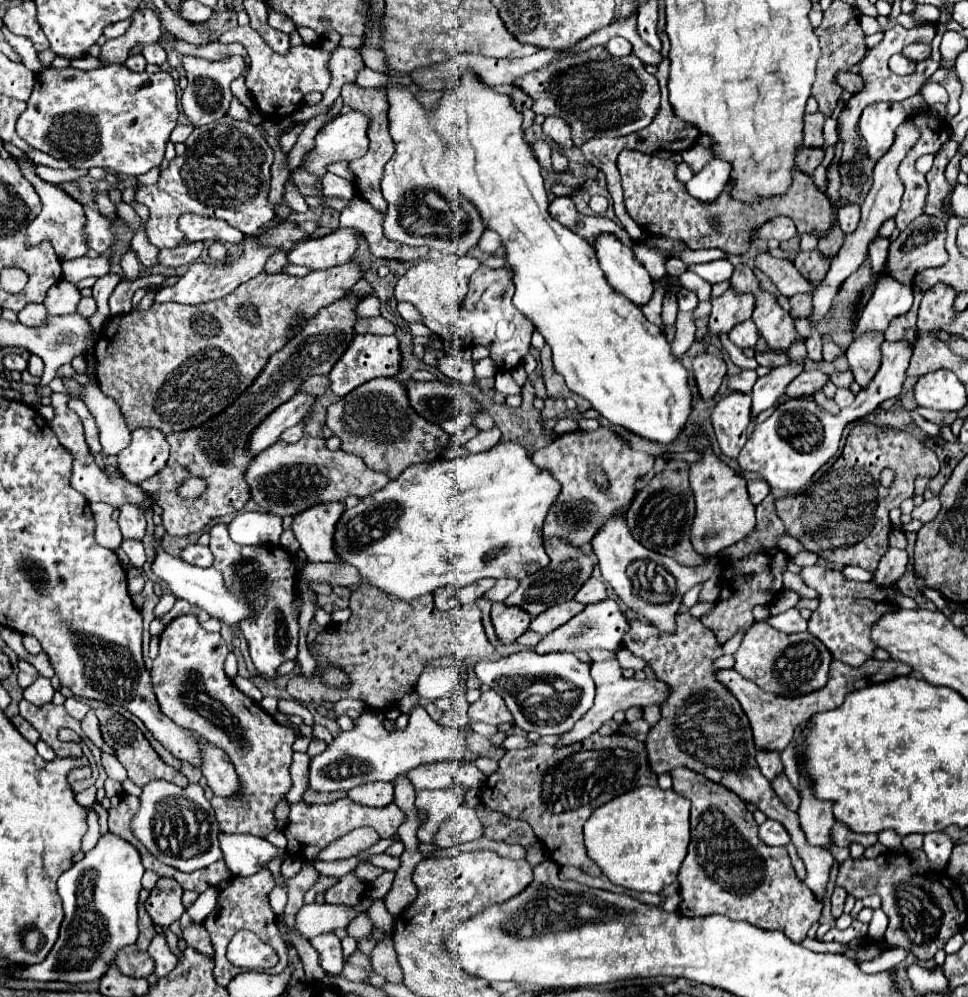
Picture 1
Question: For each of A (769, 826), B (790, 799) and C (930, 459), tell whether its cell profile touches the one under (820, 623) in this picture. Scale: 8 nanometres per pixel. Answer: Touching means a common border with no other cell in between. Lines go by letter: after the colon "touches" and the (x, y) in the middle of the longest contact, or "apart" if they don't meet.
A: apart
B: apart
C: touches (829, 564)

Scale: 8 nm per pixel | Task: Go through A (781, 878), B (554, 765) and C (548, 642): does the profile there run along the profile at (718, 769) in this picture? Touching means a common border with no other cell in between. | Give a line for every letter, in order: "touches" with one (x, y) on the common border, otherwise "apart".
A: touches (708, 779)
B: touches (648, 760)
C: touches (626, 632)

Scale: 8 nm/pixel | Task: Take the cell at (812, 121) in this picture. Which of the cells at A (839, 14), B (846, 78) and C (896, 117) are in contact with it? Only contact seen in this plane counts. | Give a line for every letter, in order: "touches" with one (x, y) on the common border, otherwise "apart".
A: touches (822, 113)
B: apart
C: apart

